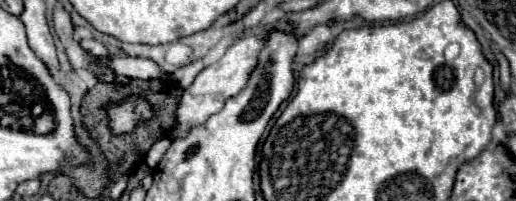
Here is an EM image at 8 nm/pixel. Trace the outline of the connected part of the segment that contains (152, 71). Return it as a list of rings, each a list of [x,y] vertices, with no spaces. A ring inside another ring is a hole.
[[[111,57],[107,63],[117,75],[131,77],[131,79],[159,79],[163,77],[161,67],[153,59],[145,57]]]

